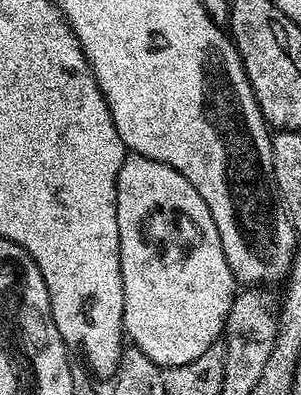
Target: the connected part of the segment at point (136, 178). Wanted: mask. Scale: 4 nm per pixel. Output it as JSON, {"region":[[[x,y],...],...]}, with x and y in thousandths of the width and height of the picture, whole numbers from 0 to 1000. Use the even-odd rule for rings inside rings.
{"region":[[[429,392],[389,446],[389,562],[415,759],[412,841],[425,861],[458,873],[488,909],[538,929],[661,909],[744,846],[748,800],[767,787],[781,749],[781,704],[674,494],[565,418]]]}

